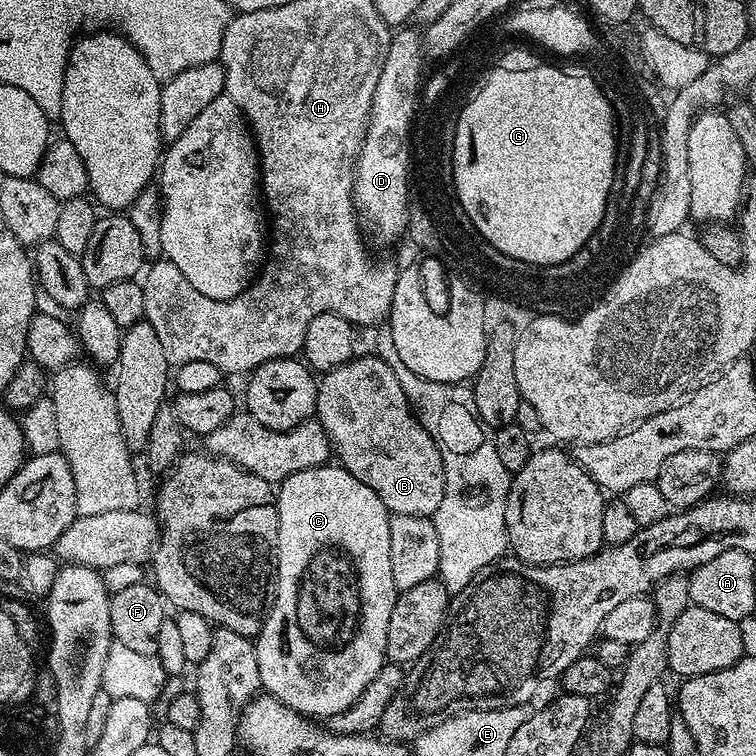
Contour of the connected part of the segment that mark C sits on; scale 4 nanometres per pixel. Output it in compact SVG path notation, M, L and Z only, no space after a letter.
M321 466L307 468L298 474L290 474L290 478L281 480L275 493L278 510L278 554L276 555L276 597L260 635L255 637L256 657L258 658L258 674L261 689L267 695L278 698L286 706L296 712L302 712L309 718L331 718L334 714L345 712L374 682L374 674L382 670L386 662L386 626L390 626L390 610L394 610L394 602L398 595L394 586L394 574L390 570L390 515L388 507L366 486L366 482L358 482L354 474L350 474L343 466Z

